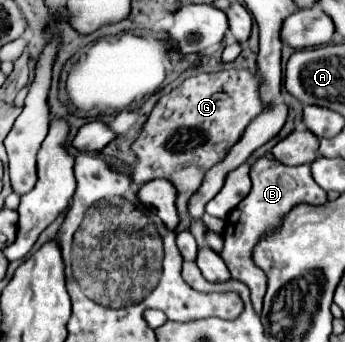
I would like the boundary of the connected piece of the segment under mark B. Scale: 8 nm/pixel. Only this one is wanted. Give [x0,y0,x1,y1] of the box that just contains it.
[222,158,326,314]

